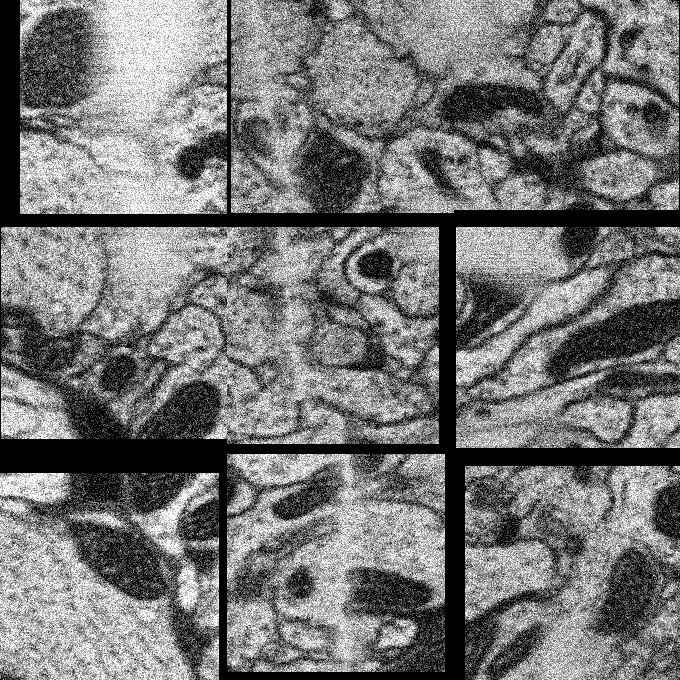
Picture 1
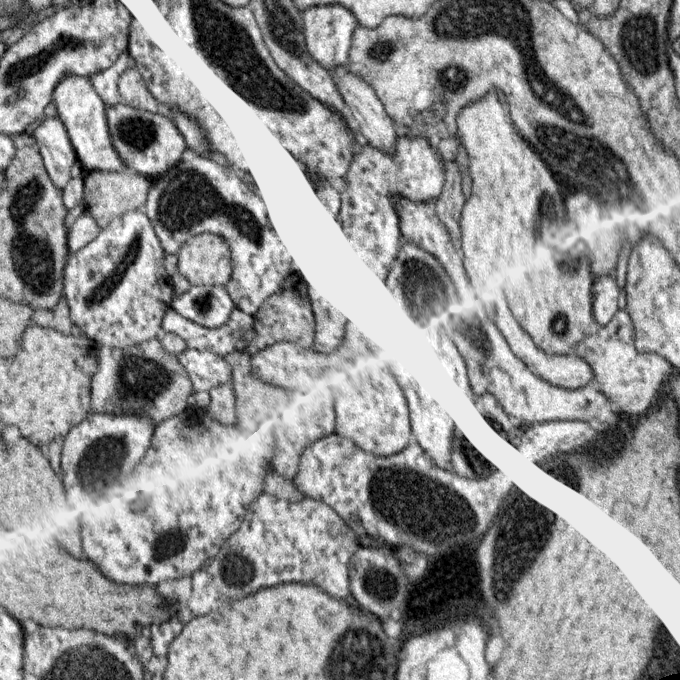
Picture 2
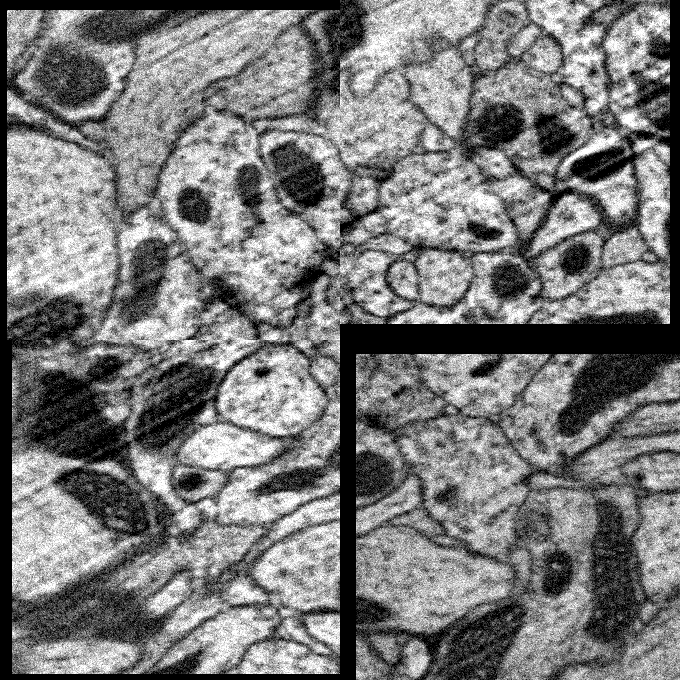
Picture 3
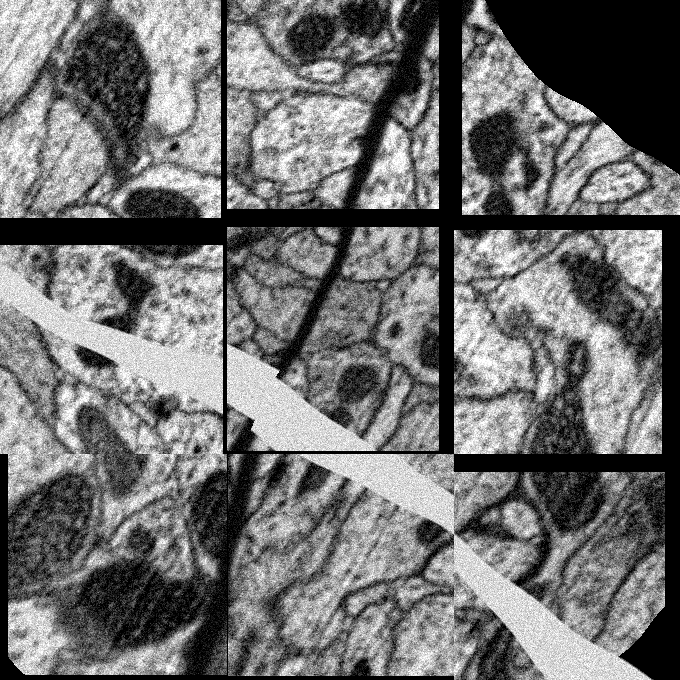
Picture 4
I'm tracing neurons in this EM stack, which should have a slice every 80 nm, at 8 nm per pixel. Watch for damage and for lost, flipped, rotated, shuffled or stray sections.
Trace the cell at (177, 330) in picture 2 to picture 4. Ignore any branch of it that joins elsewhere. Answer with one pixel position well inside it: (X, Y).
(303, 252)

